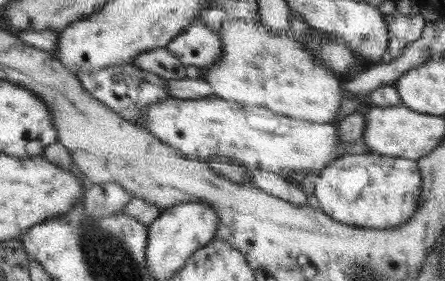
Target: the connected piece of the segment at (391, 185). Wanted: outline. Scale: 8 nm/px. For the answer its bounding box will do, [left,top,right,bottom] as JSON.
[314,154,422,229]

